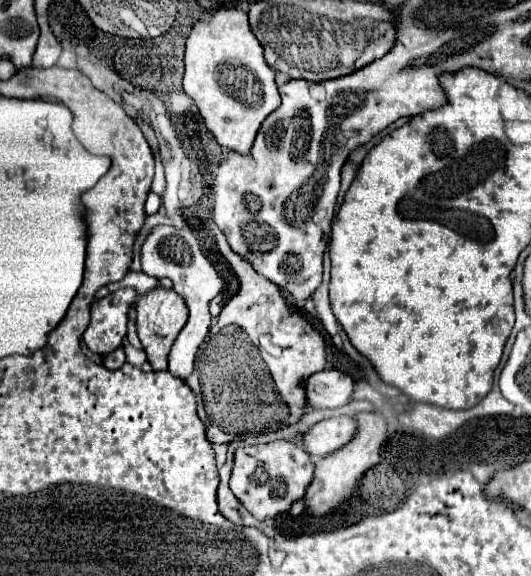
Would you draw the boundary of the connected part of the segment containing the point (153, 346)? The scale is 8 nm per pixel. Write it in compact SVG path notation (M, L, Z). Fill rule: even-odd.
M156 287L152 291L148 291L146 295L142 295L136 303L136 329L138 329L138 337L142 341L142 347L148 355L148 361L152 365L154 371L164 371L168 367L168 353L170 347L176 339L176 335L180 333L180 329L186 325L188 321L188 307L182 301L182 297L178 293L174 293L174 289L164 289L164 287Z

